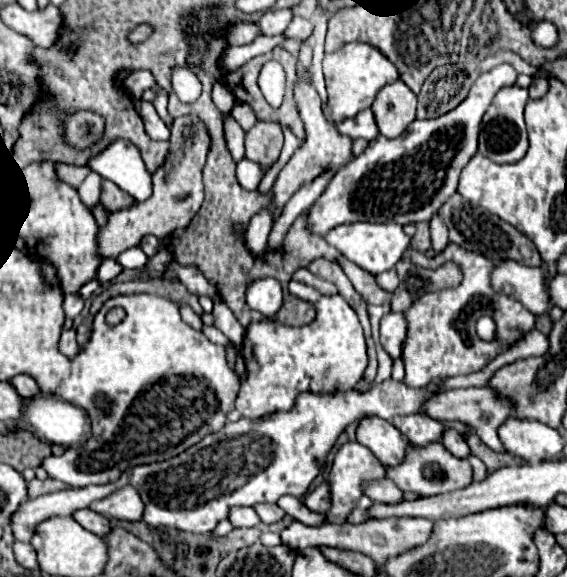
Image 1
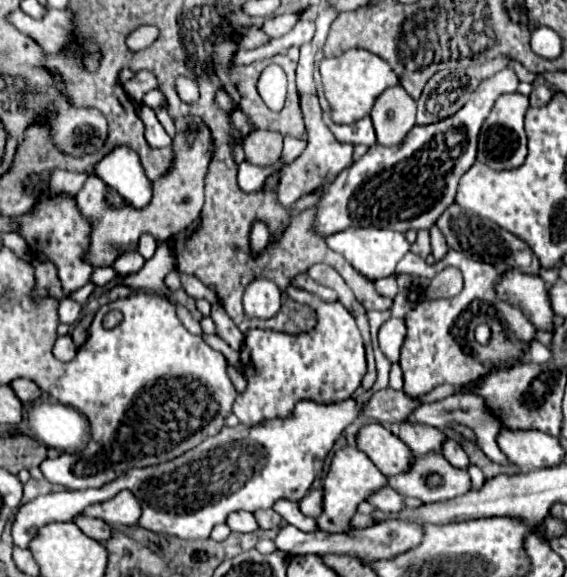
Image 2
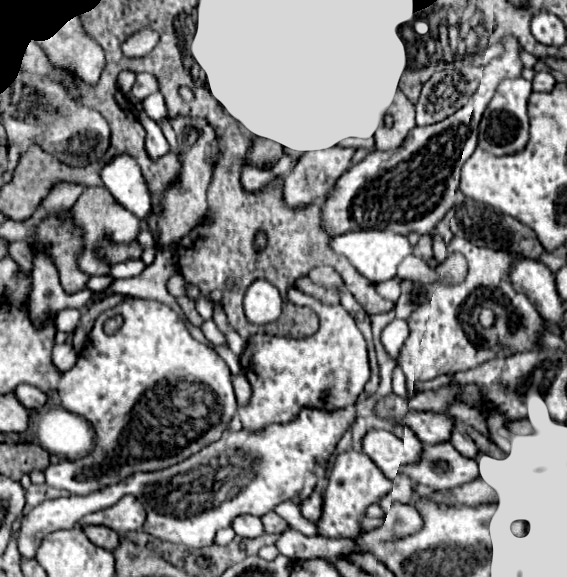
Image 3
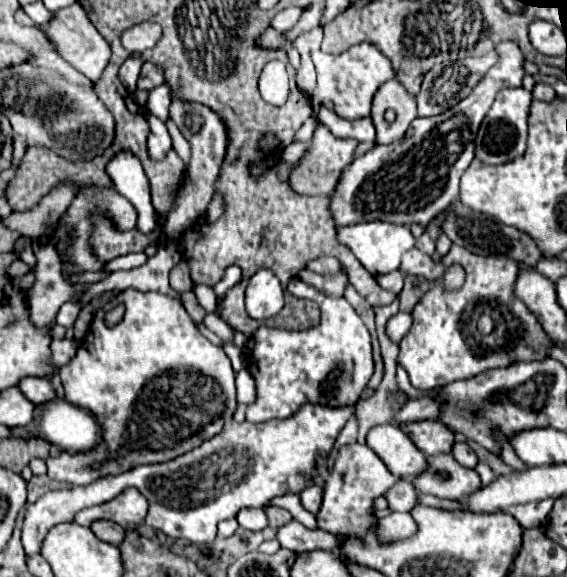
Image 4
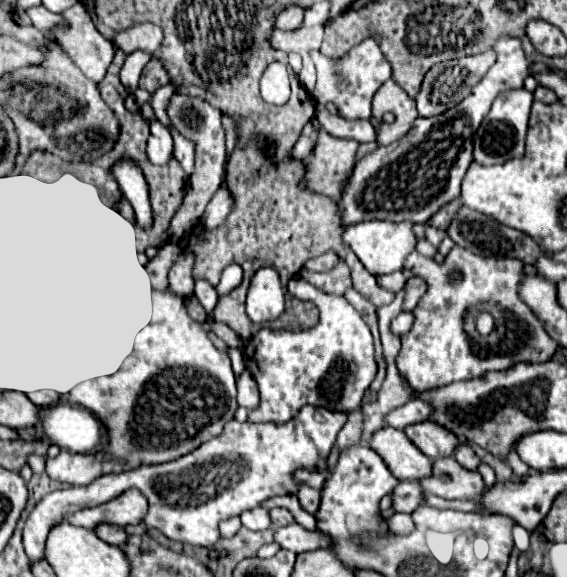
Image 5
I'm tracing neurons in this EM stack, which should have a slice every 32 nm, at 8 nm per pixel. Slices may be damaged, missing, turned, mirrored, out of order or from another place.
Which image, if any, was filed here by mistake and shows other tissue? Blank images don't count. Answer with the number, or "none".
none

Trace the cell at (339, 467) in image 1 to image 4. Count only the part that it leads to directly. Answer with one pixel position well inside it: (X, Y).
(462, 558)

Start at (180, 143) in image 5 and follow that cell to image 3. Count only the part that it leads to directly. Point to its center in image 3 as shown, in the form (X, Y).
(166, 126)

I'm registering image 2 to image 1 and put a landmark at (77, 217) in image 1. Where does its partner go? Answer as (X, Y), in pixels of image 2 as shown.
(76, 220)

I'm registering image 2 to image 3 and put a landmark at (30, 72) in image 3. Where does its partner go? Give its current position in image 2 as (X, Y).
(31, 66)

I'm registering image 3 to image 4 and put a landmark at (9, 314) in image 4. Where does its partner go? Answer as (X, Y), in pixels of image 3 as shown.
(8, 322)

